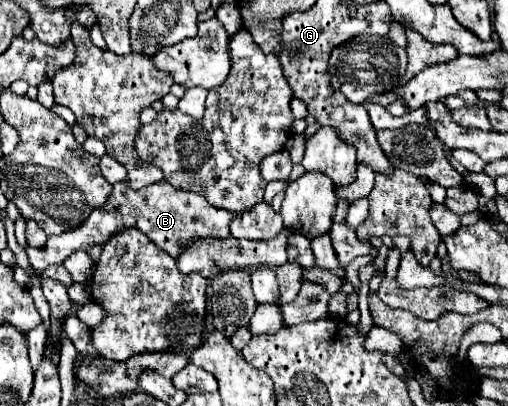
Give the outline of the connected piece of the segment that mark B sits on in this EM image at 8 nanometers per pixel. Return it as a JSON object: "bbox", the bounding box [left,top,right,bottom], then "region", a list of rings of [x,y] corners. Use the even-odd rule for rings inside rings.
{"bbox":[26,180,236,272],"region":[[[122,180],[122,182],[114,184],[114,190],[112,190],[108,202],[102,208],[92,210],[92,214],[86,218],[84,224],[80,224],[76,230],[68,230],[60,236],[50,236],[48,244],[44,248],[28,248],[26,254],[28,254],[30,266],[36,272],[44,272],[52,264],[62,264],[76,250],[104,246],[104,242],[108,242],[108,238],[112,234],[126,230],[126,228],[138,228],[158,248],[166,250],[176,260],[176,254],[180,254],[180,250],[184,250],[184,246],[188,246],[188,242],[192,242],[192,238],[228,238],[232,216],[236,218],[236,214],[232,214],[228,210],[212,208],[200,194],[178,190],[172,184],[168,184],[166,180],[146,186],[142,190],[136,190],[136,192],[128,186],[126,180]]]}

